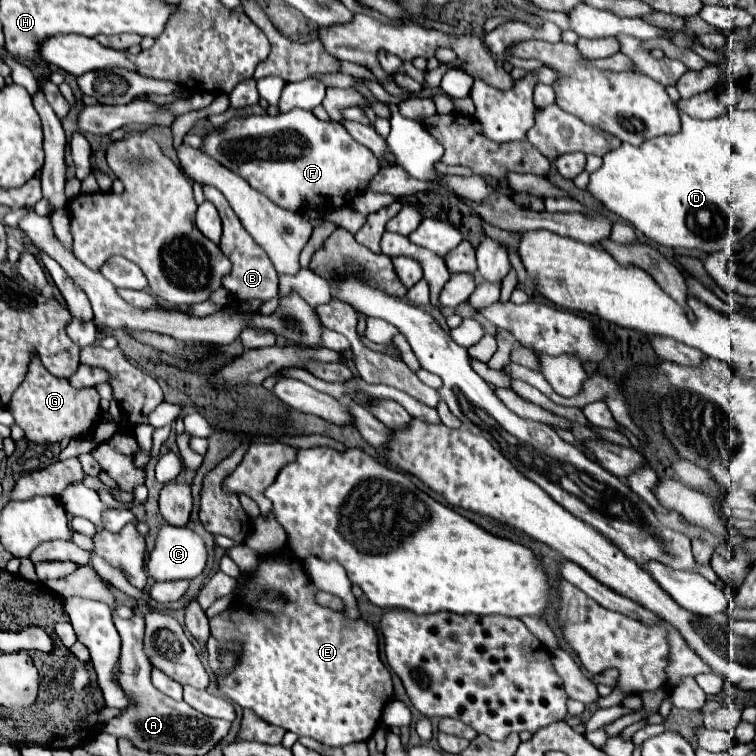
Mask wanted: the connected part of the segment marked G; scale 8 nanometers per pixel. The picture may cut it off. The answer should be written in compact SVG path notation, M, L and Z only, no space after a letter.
M38 359L30 363L28 375L20 389L12 395L12 401L8 403L8 411L12 413L16 425L24 429L24 435L28 441L50 447L54 443L60 443L62 439L76 439L86 437L92 433L92 429L100 423L100 395L96 389L72 389L66 379L60 379L52 373L48 373Z

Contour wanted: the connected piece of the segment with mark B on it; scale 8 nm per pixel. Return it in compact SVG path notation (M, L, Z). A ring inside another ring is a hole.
M206 185L204 187L204 195L210 203L214 203L214 207L220 213L222 225L224 225L224 233L220 239L220 249L222 253L230 259L232 263L232 271L228 273L228 277L224 277L222 287L238 301L250 301L250 299L260 299L260 301L268 301L272 297L278 295L278 275L274 271L274 265L270 261L270 257L264 253L264 249L252 239L252 235L242 227L242 223L238 221L236 213L232 211L232 207L228 205L226 197L216 189Z

